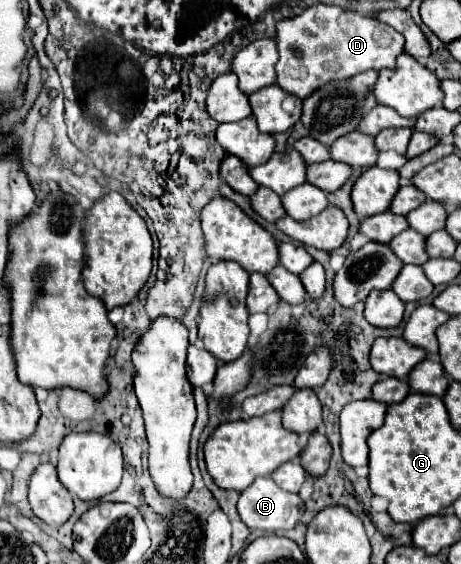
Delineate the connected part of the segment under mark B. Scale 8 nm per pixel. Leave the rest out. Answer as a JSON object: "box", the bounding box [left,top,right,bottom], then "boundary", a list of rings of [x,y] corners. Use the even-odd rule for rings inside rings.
{"box":[238,478,304,532],"boundary":[[[256,478],[238,500],[242,522],[262,532],[290,530],[300,522],[302,512],[304,504],[300,496],[278,488],[270,478]]]}

